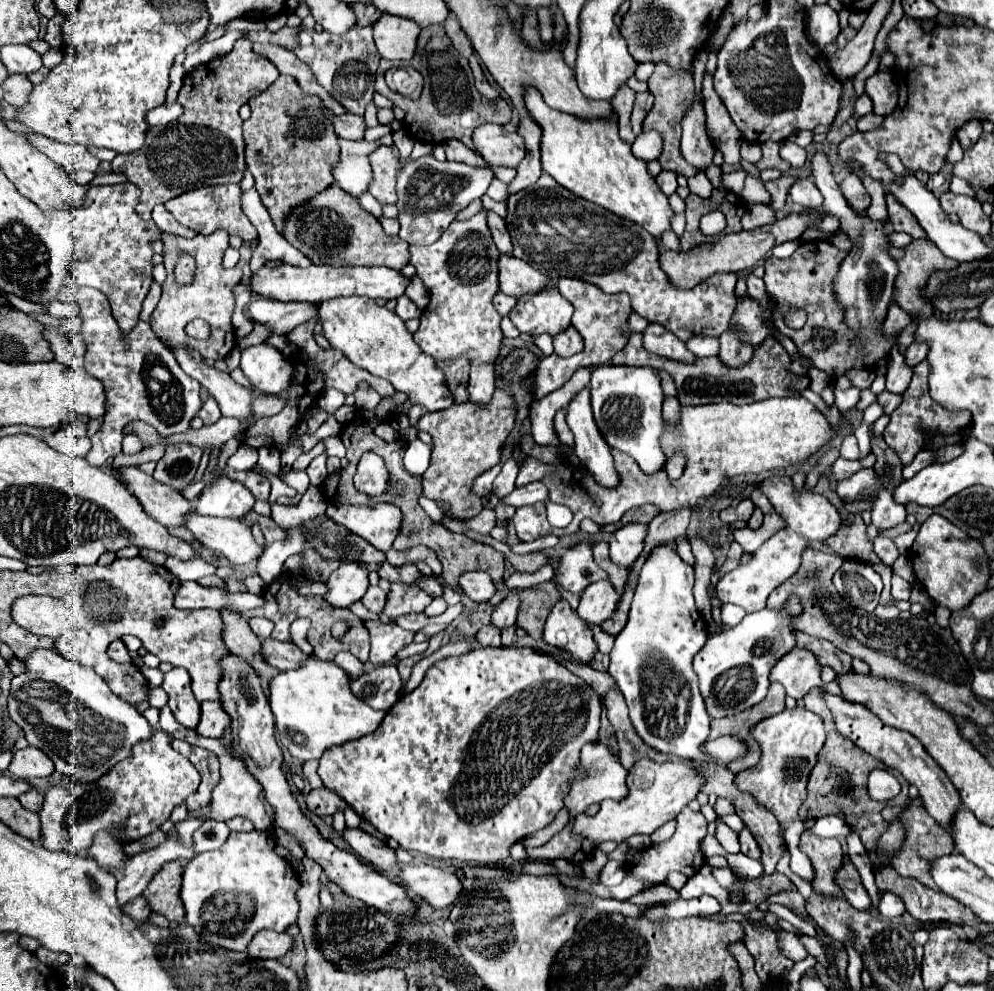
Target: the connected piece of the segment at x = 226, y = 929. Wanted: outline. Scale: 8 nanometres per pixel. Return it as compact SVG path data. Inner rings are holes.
M232 831L228 841L216 849L198 853L184 869L180 899L186 911L186 925L194 927L194 931L210 945L228 949L228 951L246 951L252 937L262 929L272 931L286 931L298 917L298 901L294 897L296 889L300 887L298 875L294 867L274 853L274 839L262 831L250 833L236 833Z

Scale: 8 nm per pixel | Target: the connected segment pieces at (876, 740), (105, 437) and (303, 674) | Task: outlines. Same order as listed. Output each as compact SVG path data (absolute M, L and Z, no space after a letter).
M824 691L824 701L828 703L828 709L834 715L834 725L840 731L840 735L848 737L860 749L864 749L872 757L880 759L882 763L886 763L886 767L898 769L902 773L902 777L910 785L914 785L918 789L920 799L922 799L926 811L938 821L938 825L942 825L944 829L948 829L948 823L952 819L952 813L960 805L960 797L958 797L956 787L950 783L950 779L940 769L940 765L926 753L926 749L922 747L922 743L914 735L910 735L906 731L888 727L876 715L872 715L872 711L868 711L868 707L864 707L864 705L850 703L850 701L842 699L840 695L828 693L828 691Z
M66 281L56 301L76 301L80 305L80 337L86 345L84 369L104 383L106 393L104 423L98 433L90 437L92 449L86 455L88 463L102 467L110 457L116 457L122 451L122 427L134 419L152 425L162 437L186 433L190 429L190 421L202 409L200 383L180 369L172 351L156 339L150 323L138 321L130 333L124 333L112 317L104 293L92 287L76 287L72 281Z
M312 655L298 669L280 671L268 691L268 701L274 713L278 741L300 761L320 759L332 745L360 739L378 729L384 711L376 711L356 699L350 691L348 675L332 661L320 661Z

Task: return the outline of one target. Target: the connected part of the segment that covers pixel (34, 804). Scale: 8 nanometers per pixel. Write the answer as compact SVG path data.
M28 789L24 795L20 795L18 797L18 801L20 801L20 805L24 807L24 809L28 809L28 811L40 811L40 807L42 807L42 803L44 803L44 795L38 791L38 789Z

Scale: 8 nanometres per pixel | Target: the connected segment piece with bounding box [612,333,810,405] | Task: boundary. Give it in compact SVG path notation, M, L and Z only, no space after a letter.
M632 333L626 347L620 349L612 357L612 363L614 365L648 365L648 367L668 371L674 377L674 383L678 389L676 397L678 397L680 405L706 405L706 403L720 403L720 401L746 405L746 403L756 403L756 401L762 401L768 397L788 397L788 395L800 397L800 391L808 389L808 385L810 385L808 375L800 377L800 375L792 375L792 371L788 371L788 363L792 363L792 359L774 337L766 337L754 349L752 359L748 363L744 363L744 367L728 367L720 361L718 355L696 359L694 363L676 363L670 359L652 355L642 347L642 335Z

